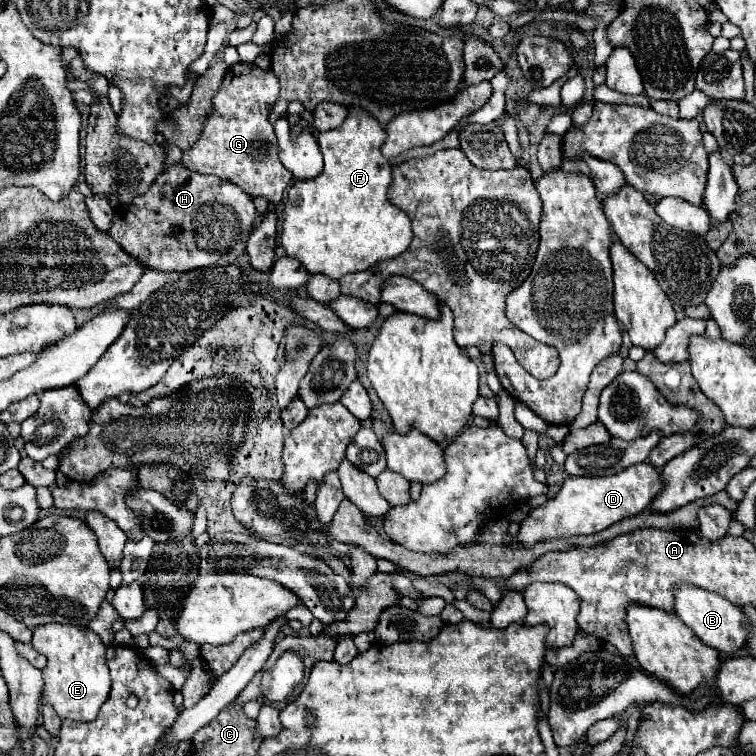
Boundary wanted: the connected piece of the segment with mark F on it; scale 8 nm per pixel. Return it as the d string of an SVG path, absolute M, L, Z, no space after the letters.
M348 106L348 114L342 126L318 136L324 170L308 184L290 188L282 222L286 254L300 260L310 274L322 272L336 280L348 272L366 270L380 260L396 258L412 242L408 214L388 198L392 166L380 154L386 130L364 108Z

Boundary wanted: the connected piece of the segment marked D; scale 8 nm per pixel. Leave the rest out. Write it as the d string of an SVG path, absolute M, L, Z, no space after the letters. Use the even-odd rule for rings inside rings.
M650 462L630 466L614 476L598 478L570 476L554 498L550 498L544 506L532 510L528 518L520 524L518 542L524 546L532 546L544 538L602 532L620 520L626 520L648 510L650 504L654 502L654 496L658 496L662 488L664 488L662 476L658 468L652 468Z

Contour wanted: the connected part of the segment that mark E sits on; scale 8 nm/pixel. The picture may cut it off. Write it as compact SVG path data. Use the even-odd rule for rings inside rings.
M44 624L34 628L32 646L48 658L44 674L42 700L52 704L60 718L90 722L98 716L100 706L108 700L110 672L106 666L106 646L96 632L86 626Z

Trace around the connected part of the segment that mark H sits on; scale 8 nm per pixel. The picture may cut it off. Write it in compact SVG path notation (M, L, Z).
M176 164L174 168L166 168L146 194L134 198L128 206L116 208L108 234L148 268L186 272L212 266L238 242L244 242L256 218L258 212L252 196L242 188L230 180L198 174Z

